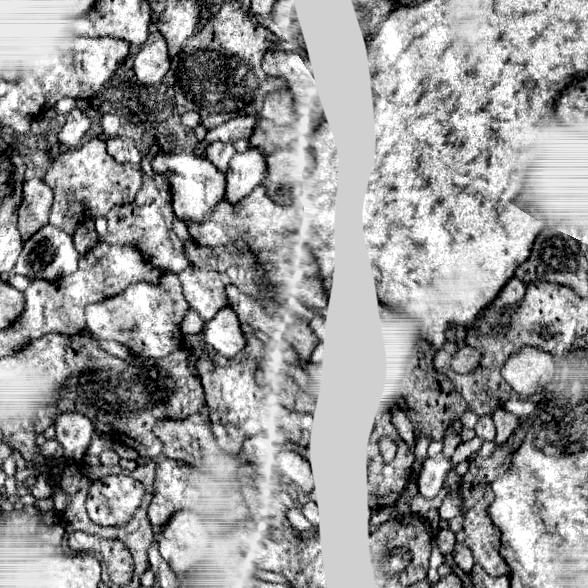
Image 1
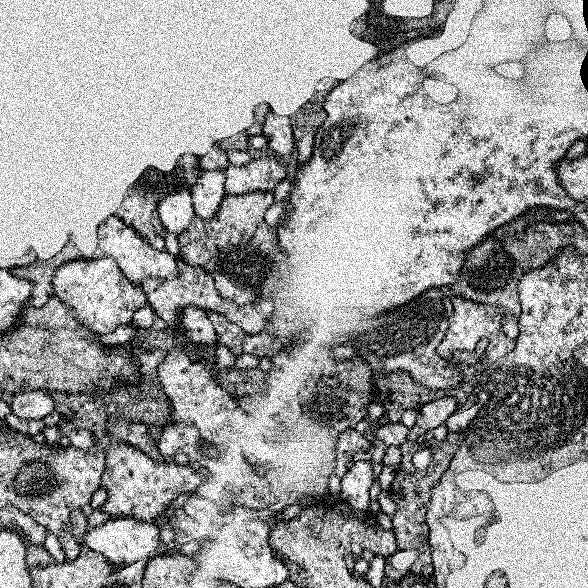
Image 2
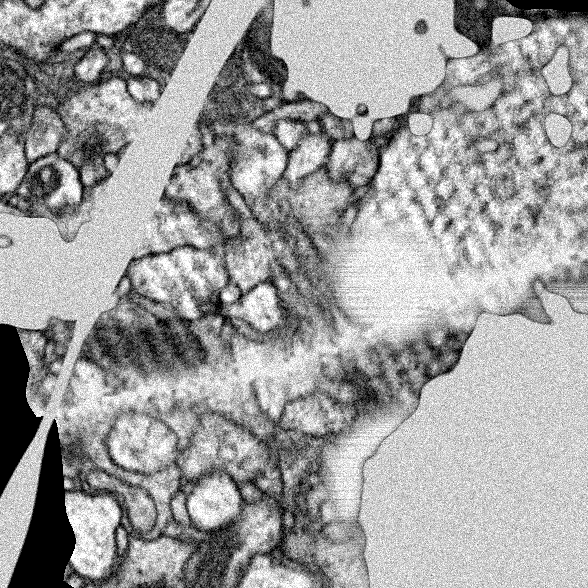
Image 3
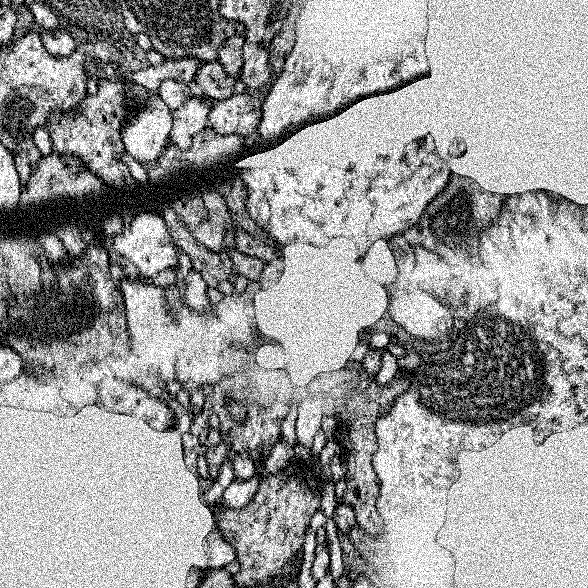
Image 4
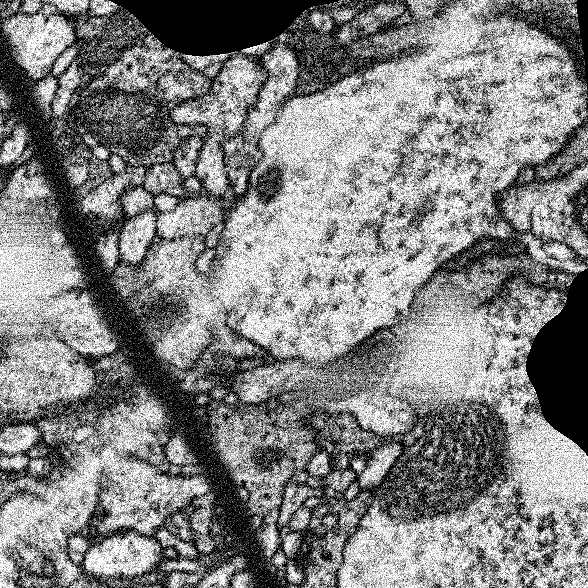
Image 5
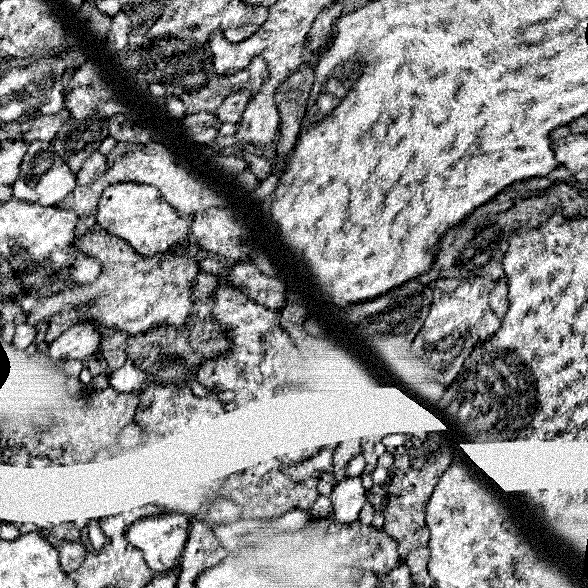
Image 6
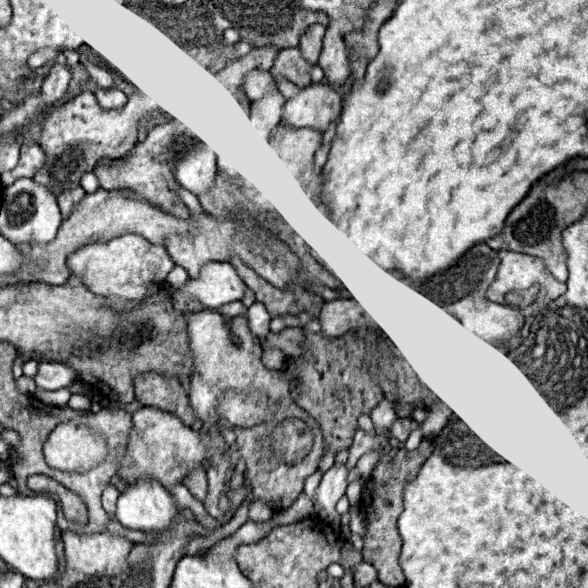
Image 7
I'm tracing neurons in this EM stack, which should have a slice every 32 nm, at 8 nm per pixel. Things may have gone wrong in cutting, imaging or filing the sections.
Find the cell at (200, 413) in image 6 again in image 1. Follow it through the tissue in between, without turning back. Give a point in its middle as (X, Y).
(180, 487)

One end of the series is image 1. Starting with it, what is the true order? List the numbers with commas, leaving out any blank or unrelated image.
1, 3, 4, 7, 5, 2, 6

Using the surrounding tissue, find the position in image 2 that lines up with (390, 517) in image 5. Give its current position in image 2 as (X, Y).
(478, 459)

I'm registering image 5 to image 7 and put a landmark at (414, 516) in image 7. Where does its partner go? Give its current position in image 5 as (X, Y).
(352, 569)

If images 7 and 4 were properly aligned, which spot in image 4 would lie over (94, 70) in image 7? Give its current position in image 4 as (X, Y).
(40, 12)

